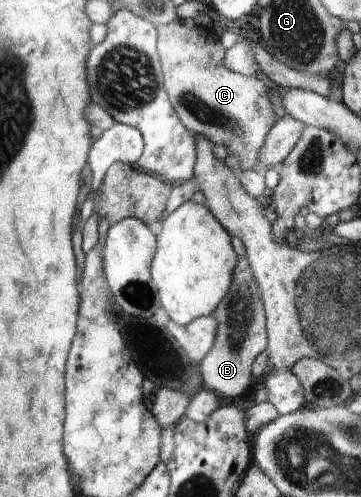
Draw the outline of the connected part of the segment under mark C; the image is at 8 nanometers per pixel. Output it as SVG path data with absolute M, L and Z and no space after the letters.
M179 19L157 28L163 84L184 127L195 136L208 138L215 146L224 146L229 154L238 155L242 170L252 170L258 164L270 128L276 124L268 84L254 75L246 77L225 68L226 51L212 29L199 24L188 28Z

